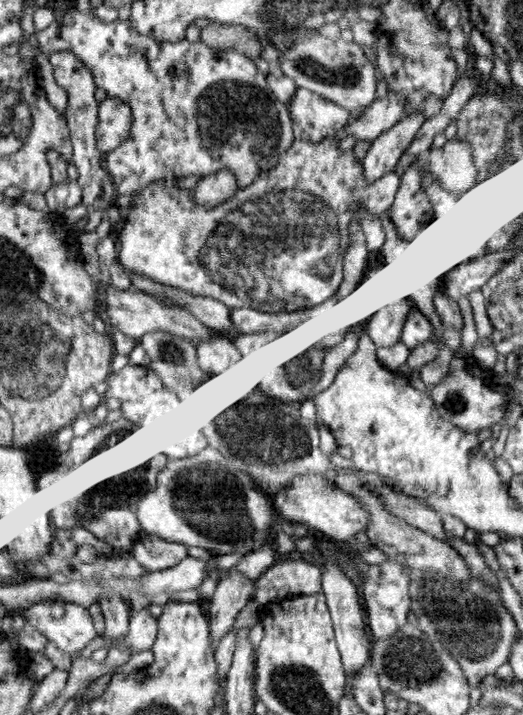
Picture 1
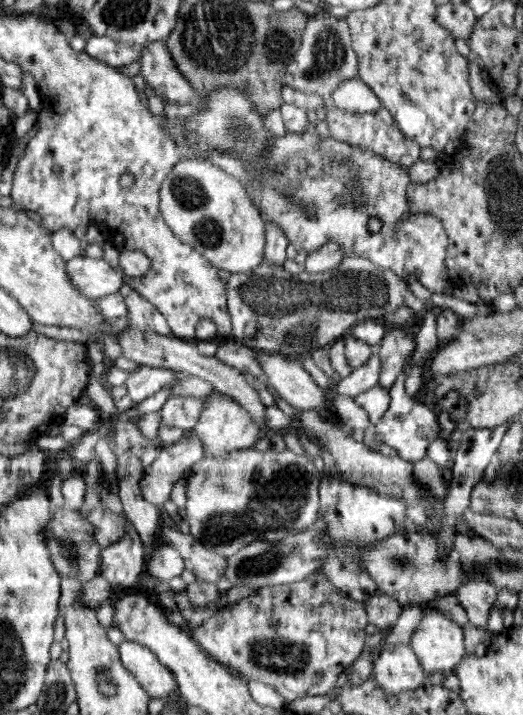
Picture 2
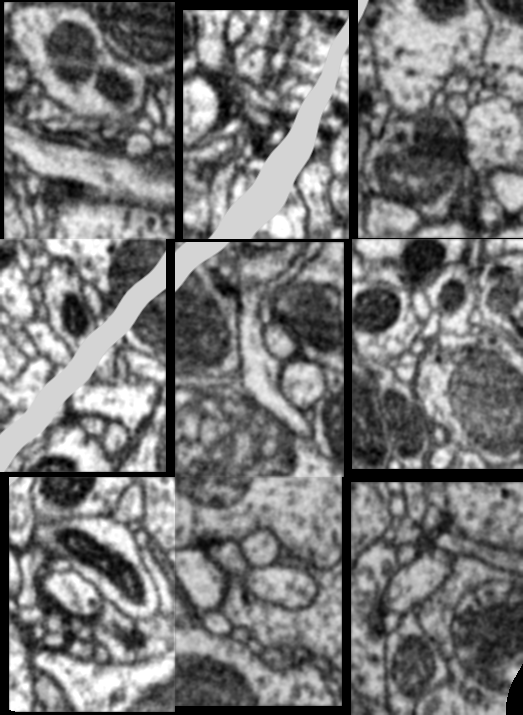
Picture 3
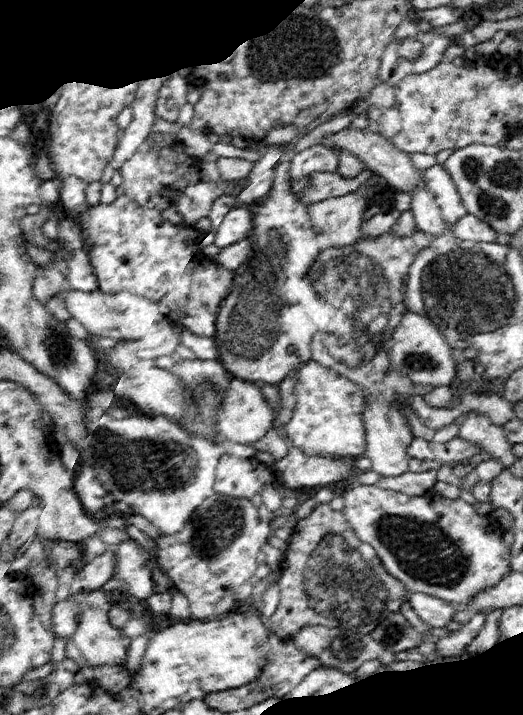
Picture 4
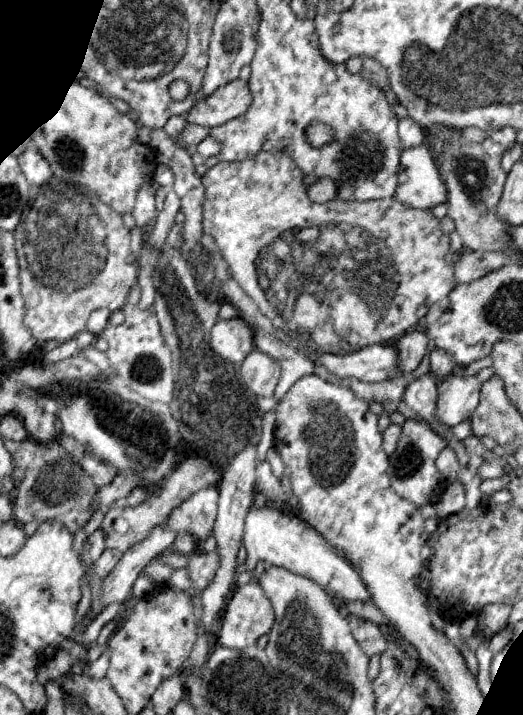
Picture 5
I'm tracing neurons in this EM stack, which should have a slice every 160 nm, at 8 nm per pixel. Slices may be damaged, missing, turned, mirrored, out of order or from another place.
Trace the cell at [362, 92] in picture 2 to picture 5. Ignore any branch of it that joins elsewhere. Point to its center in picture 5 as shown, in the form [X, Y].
[421, 187]

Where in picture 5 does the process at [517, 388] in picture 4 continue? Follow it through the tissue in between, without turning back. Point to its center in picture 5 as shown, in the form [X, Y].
[232, 101]

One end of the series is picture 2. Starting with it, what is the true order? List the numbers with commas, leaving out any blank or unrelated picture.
2, 4, 1, 5, 3

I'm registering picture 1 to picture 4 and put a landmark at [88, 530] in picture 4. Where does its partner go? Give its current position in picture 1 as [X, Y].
[189, 590]

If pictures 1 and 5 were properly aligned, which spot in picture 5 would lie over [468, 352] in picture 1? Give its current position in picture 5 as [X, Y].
[443, 429]

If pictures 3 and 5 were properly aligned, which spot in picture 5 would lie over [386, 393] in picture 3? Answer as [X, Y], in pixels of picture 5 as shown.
[169, 286]

